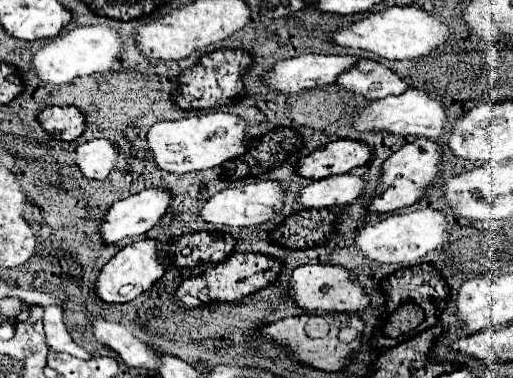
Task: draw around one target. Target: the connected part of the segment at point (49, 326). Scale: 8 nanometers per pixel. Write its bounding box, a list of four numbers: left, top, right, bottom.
[42,305,91,360]

